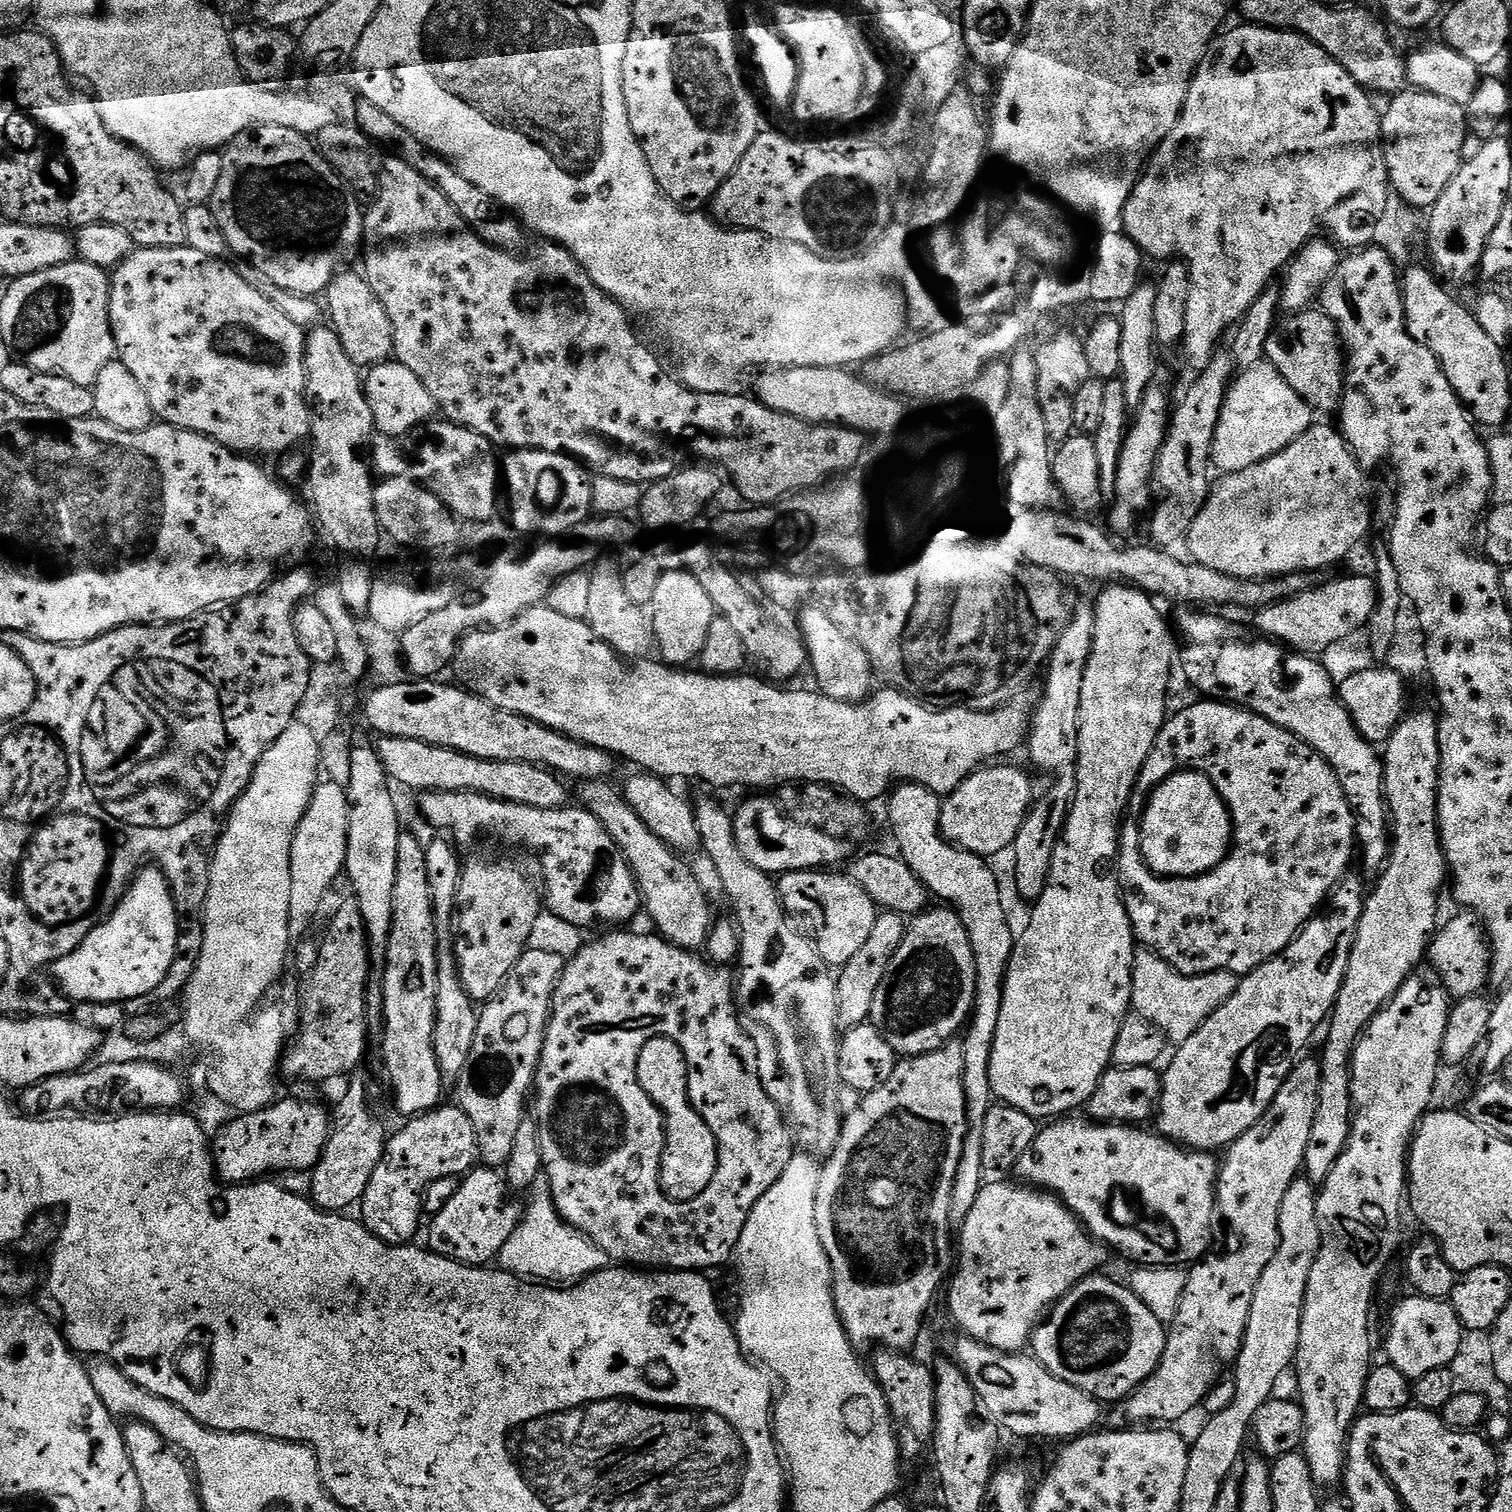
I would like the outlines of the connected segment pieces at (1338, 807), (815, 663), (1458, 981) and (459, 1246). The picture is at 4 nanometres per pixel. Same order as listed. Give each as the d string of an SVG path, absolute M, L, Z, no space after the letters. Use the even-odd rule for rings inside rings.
M1207 698L1199 701L1201 704L1192 704L1189 708L1184 708L1181 712L1173 711L1160 727L1158 738L1146 758L1146 762L1140 771L1140 777L1136 780L1136 789L1132 792L1132 798L1128 801L1126 809L1131 818L1123 821L1120 829L1120 855L1118 857L1118 879L1120 881L1120 891L1124 898L1124 905L1128 911L1128 917L1132 923L1132 935L1147 951L1155 952L1156 955L1170 965L1176 972L1181 972L1184 976L1205 976L1211 972L1232 972L1238 978L1243 978L1258 966L1262 966L1267 960L1272 960L1279 952L1284 952L1286 946L1292 944L1293 938L1308 924L1308 921L1321 911L1322 905L1331 896L1337 884L1349 875L1352 864L1352 856L1357 855L1358 845L1356 842L1356 819L1352 813L1351 806L1348 805L1346 794L1338 782L1336 772L1328 765L1324 759L1316 753L1305 740L1290 734L1282 726L1270 722L1266 718L1259 716L1257 712L1250 712L1243 706L1221 702L1219 700L1209 700ZM1192 769L1196 772L1208 776L1213 786L1217 788L1218 794L1228 805L1232 816L1232 831L1234 833L1234 843L1231 852L1223 862L1216 868L1210 870L1204 876L1190 877L1188 879L1169 879L1167 876L1157 876L1148 868L1142 854L1140 845L1140 818L1144 813L1144 808L1148 804L1149 796L1155 788L1163 783L1168 776L1176 772Z
M805 606L799 609L800 625L798 631L808 652L810 672L816 675L815 687L823 695L834 698L838 702L858 704L868 699L874 691L874 669L866 650L838 626L819 606Z
M1467 910L1457 911L1457 916L1453 920L1445 919L1439 925L1438 931L1432 937L1432 944L1428 947L1427 959L1432 960L1432 968L1437 972L1439 983L1442 985L1449 997L1456 1000L1465 1000L1471 996L1481 995L1485 991L1484 987L1490 984L1490 977L1492 974L1492 950L1488 942L1487 931L1475 912Z
M477 1166L460 1180L458 1194L438 1210L438 1214L431 1217L432 1225L428 1228L427 1247L437 1252L440 1256L450 1258L459 1264L470 1264L473 1266L488 1266L499 1257L502 1246L506 1246L510 1234L520 1225L520 1219L526 1211L523 1203L516 1201L517 1193L511 1184L497 1169L487 1166Z

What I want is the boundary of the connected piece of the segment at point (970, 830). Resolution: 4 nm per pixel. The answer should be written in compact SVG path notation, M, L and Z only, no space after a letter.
M1004 764L1001 768L996 766L984 766L967 776L953 792L943 797L940 806L940 832L944 839L958 848L964 848L973 852L975 856L993 858L999 852L1004 852L1015 845L1018 838L1018 830L1022 830L1022 824L1032 810L1034 795L1032 796L1032 780L1020 768L1011 768Z

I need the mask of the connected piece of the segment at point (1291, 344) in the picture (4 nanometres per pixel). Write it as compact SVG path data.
M1319 307L1285 315L1270 334L1264 355L1267 363L1275 366L1278 374L1294 386L1309 408L1317 413L1335 413L1339 409L1346 389L1346 353L1335 322Z

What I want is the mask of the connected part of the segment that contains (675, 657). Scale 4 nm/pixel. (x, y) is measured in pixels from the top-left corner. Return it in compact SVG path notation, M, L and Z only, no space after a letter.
M665 570L658 578L654 598L650 605L650 623L659 659L669 666L688 666L699 661L702 646L706 646L706 634L718 619L714 602L710 602L706 589L691 572Z

